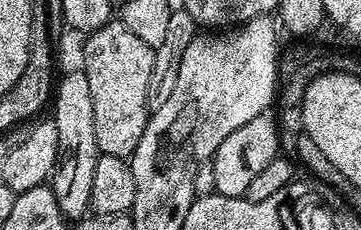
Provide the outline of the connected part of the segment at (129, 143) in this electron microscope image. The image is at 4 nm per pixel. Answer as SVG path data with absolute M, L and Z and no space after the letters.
M110 19L103 27L84 38L85 50L81 53L83 71L91 87L91 108L95 111L95 139L101 155L132 157L139 139L149 122L151 106L147 91L151 87L151 71L155 71L155 51L135 36L119 19Z

